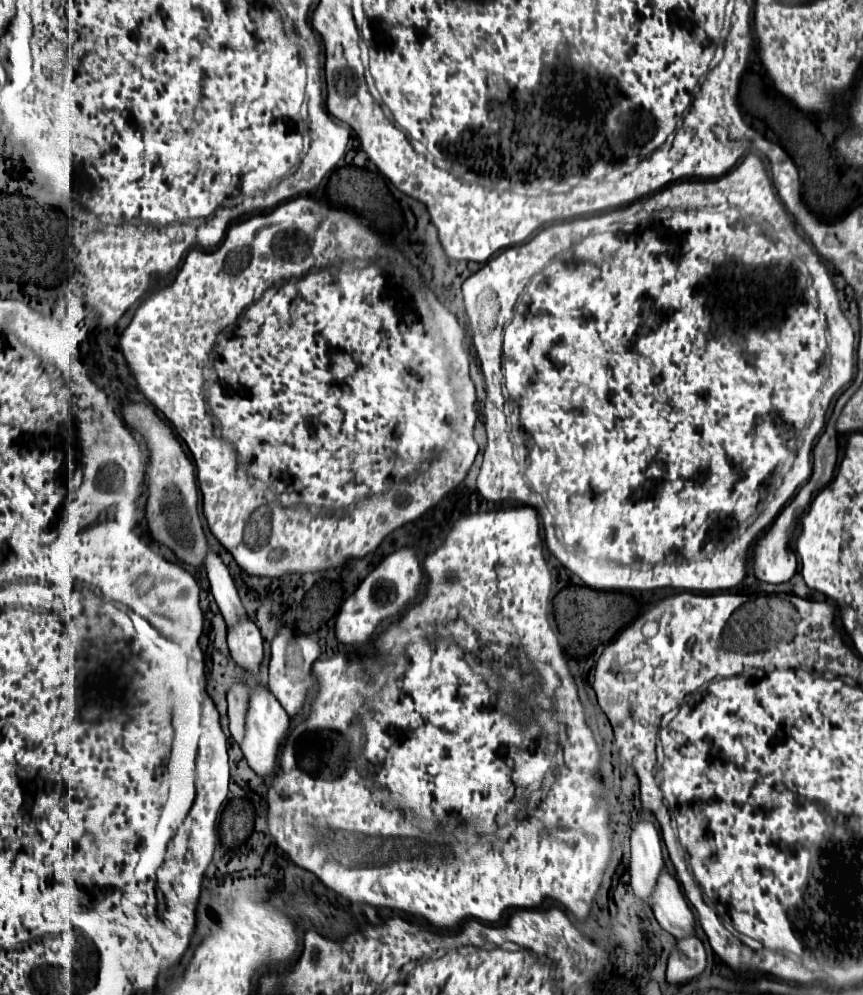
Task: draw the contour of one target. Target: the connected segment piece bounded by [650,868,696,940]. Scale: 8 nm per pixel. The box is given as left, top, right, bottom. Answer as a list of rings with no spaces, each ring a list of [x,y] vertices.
[[[668,868],[660,872],[660,878],[650,898],[650,906],[658,924],[666,932],[670,932],[676,940],[694,934],[694,926],[696,926],[694,914],[686,904],[678,880],[668,872]]]

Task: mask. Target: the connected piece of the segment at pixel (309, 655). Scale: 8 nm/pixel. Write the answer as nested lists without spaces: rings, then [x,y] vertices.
[[[280,626],[270,648],[272,648],[272,658],[270,658],[270,666],[268,666],[268,670],[270,670],[270,682],[268,682],[270,692],[278,698],[278,702],[282,704],[282,708],[290,716],[296,716],[304,704],[306,692],[312,688],[310,670],[312,670],[314,660],[320,656],[320,646],[312,638],[308,638],[304,634],[296,634],[288,626]]]

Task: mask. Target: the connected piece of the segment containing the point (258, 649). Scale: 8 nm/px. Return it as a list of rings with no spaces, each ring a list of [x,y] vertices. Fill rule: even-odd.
[[[248,616],[240,618],[236,626],[228,628],[228,648],[230,648],[230,656],[238,666],[242,666],[252,674],[258,672],[258,666],[264,656],[262,636],[258,626]]]

